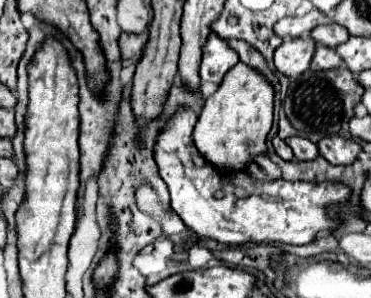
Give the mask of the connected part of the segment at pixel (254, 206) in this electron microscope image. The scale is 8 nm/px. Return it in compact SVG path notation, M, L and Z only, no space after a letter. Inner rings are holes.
M180 107L164 123L154 143L154 159L168 185L170 205L194 235L226 245L264 241L306 245L318 231L336 229L338 221L328 215L328 205L348 201L350 191L344 185L290 183L284 179L266 183L248 171L220 171L198 153L192 141L194 123L196 113L190 107ZM218 191L224 191L224 197L216 197Z

